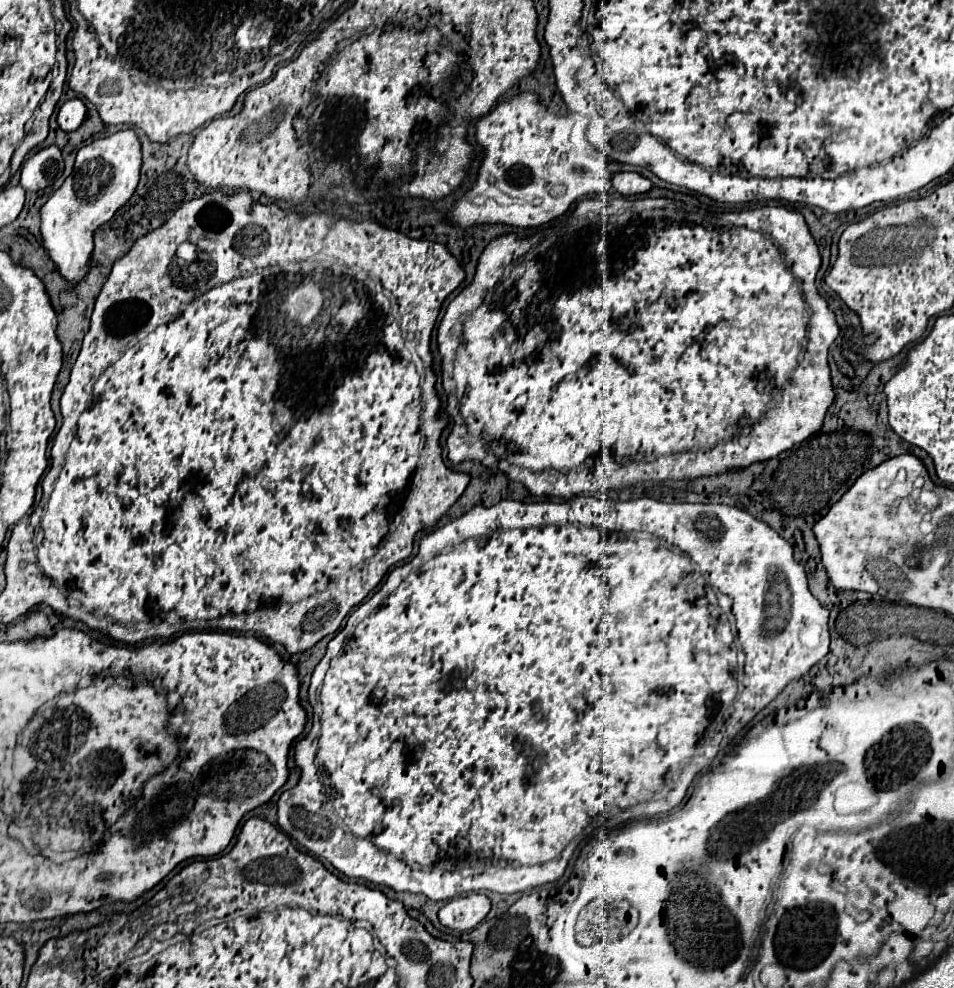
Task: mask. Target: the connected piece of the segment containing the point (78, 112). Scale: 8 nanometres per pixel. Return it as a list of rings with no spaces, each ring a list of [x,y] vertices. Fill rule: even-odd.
[[[79,98],[69,100],[69,102],[65,102],[61,106],[61,110],[57,114],[57,122],[59,122],[59,126],[65,132],[77,130],[83,124],[83,120],[85,120],[85,112],[87,112],[87,108],[85,108],[85,104]]]

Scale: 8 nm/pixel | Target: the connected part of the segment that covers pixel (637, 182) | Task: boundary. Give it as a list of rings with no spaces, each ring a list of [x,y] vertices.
[[[617,172],[613,176],[613,188],[623,194],[623,196],[629,196],[629,194],[641,194],[641,192],[647,192],[651,188],[651,182],[637,174],[637,172]]]

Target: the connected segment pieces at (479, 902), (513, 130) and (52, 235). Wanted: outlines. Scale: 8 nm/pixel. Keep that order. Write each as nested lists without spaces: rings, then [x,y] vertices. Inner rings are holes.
[[[467,894],[449,900],[439,910],[439,920],[453,930],[475,928],[491,910],[491,900],[485,894]]]
[[[531,92],[499,102],[477,122],[477,142],[485,148],[485,156],[475,186],[451,210],[453,222],[459,226],[503,222],[519,228],[539,228],[561,216],[575,200],[609,192],[607,158],[595,150],[587,126],[589,118],[571,112],[562,97],[558,110],[548,112]]]
[[[121,130],[111,136],[93,140],[77,152],[73,174],[41,208],[43,244],[51,260],[57,264],[57,270],[71,286],[79,284],[87,272],[89,252],[93,250],[93,232],[109,222],[135,192],[139,182],[139,168],[141,144],[133,130]]]

